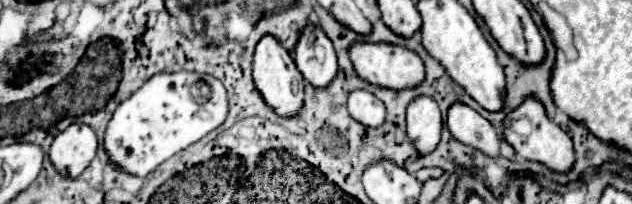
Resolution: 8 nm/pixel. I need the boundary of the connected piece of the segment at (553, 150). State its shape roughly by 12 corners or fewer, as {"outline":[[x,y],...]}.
{"outline":[[525,98],[501,126],[521,158],[557,172],[573,166],[573,142],[543,102]]}

